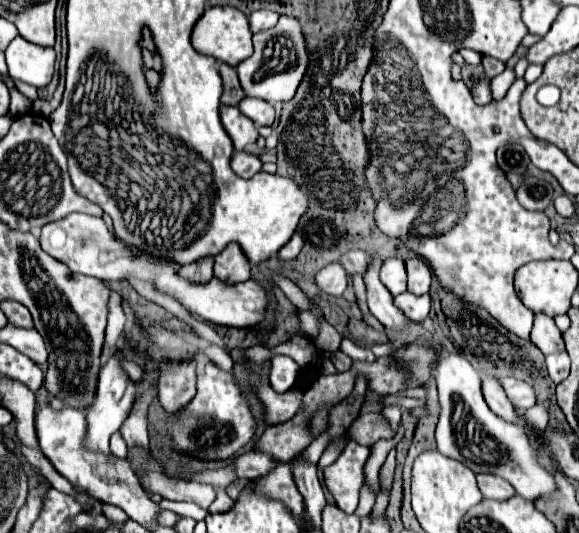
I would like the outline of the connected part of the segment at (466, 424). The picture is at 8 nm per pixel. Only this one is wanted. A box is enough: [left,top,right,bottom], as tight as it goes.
[435,354,557,502]

